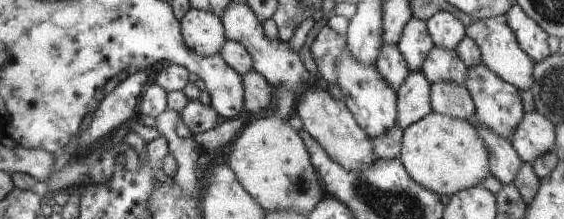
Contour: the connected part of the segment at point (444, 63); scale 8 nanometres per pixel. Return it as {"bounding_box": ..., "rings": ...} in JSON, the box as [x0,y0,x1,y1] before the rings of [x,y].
{"bounding_box":[420,48,467,86],"rings":[[[432,48],[426,56],[420,72],[431,85],[452,82],[462,86],[467,80],[467,67],[455,50]]]}

